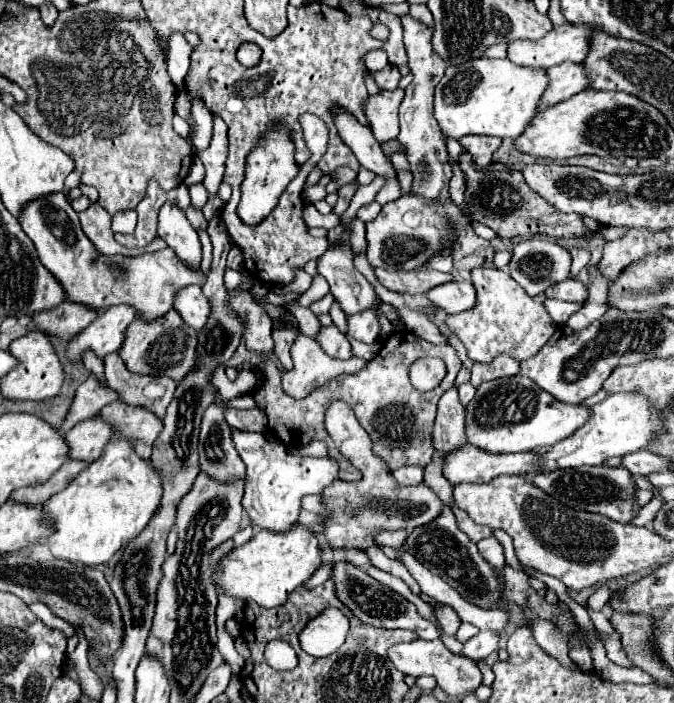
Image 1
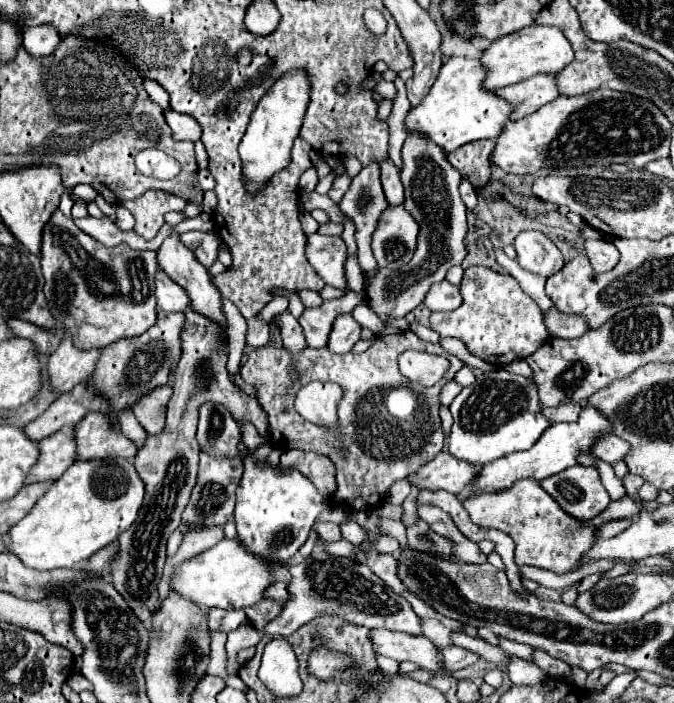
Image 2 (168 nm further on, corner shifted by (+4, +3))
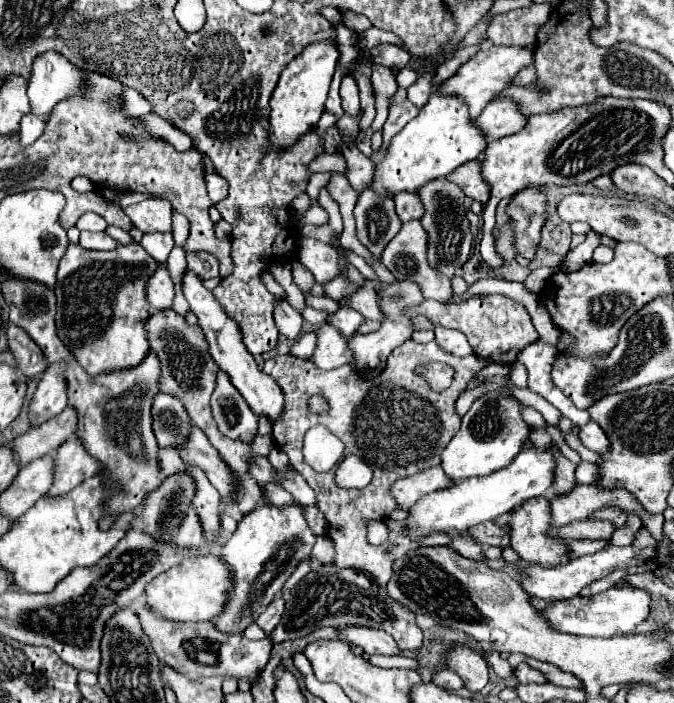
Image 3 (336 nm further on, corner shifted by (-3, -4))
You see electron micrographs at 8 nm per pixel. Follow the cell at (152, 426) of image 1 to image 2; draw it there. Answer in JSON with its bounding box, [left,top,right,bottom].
[73,413,137,461]

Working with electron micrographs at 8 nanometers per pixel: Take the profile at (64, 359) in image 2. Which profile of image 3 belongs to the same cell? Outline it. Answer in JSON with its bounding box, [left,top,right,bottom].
[30,364,68,426]

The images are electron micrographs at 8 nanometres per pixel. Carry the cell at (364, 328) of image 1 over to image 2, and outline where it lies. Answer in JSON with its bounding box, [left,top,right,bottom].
[327,315,361,355]

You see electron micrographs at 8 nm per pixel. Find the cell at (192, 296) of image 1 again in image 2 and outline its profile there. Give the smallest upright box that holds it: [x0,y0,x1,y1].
[155,269,187,311]

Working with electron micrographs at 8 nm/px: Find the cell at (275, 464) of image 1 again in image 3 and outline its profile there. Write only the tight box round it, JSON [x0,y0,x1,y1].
[212,502,316,632]

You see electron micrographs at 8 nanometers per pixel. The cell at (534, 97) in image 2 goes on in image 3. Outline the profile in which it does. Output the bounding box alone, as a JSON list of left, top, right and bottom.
[474,98,528,140]

